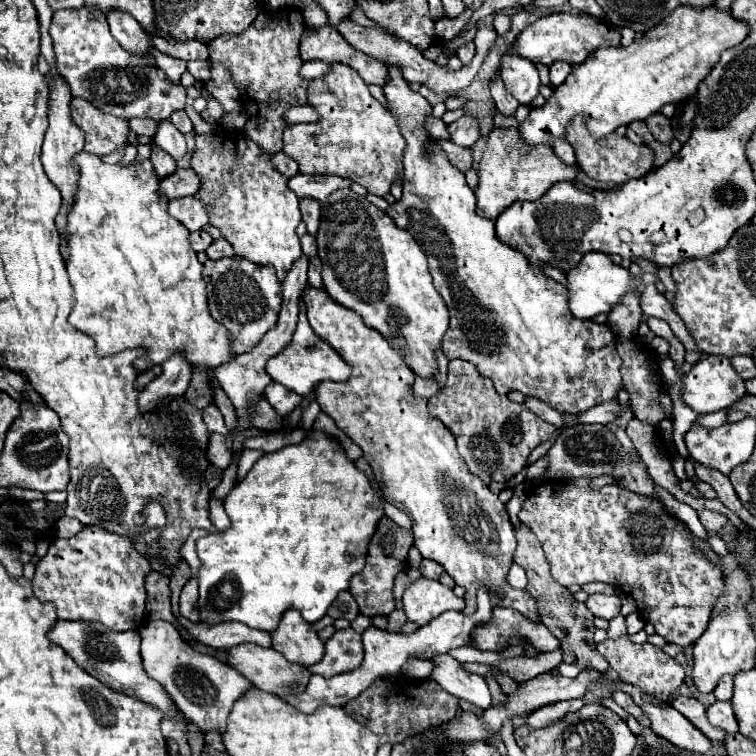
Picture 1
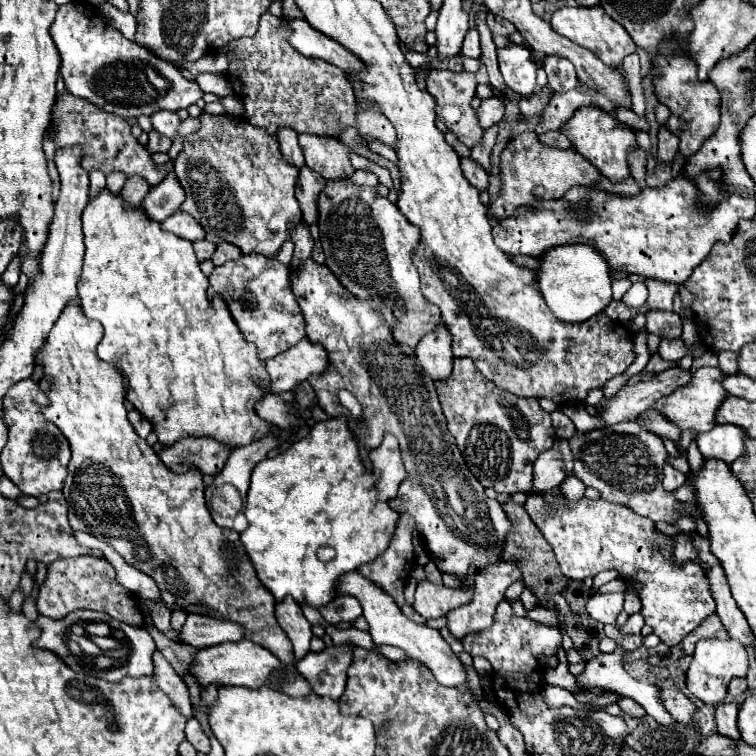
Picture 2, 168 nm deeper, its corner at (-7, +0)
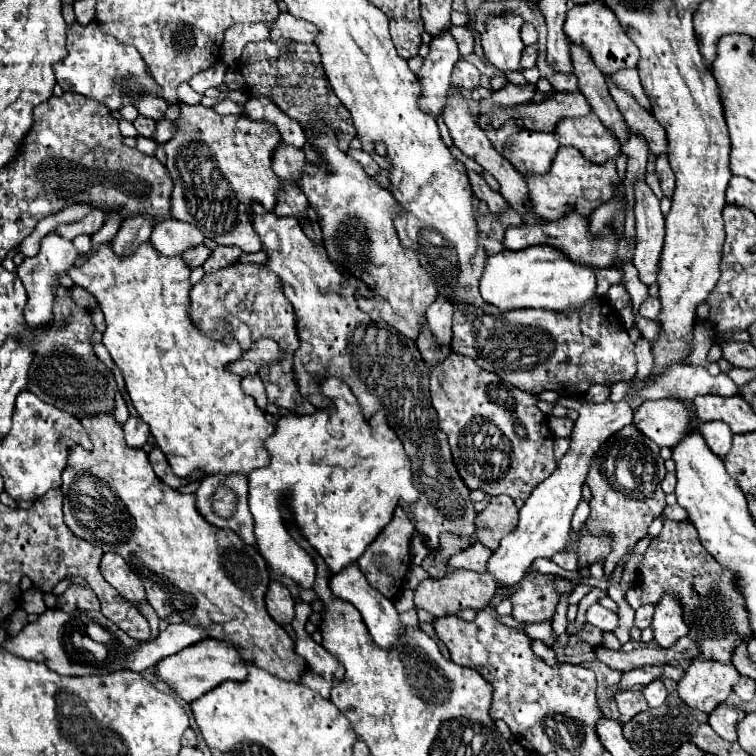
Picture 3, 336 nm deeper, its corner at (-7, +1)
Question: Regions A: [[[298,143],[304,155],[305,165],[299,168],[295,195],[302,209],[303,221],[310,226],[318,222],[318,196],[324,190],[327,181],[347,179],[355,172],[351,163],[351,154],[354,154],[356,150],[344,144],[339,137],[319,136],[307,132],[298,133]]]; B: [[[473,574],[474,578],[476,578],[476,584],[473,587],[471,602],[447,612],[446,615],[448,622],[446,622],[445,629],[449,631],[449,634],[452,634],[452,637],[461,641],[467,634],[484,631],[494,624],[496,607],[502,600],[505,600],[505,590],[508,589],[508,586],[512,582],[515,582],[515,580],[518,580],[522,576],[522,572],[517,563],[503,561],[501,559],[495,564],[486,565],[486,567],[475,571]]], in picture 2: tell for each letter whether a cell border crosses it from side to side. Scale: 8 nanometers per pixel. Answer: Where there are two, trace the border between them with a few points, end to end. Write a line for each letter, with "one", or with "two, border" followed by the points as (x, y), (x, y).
A: two, border (304, 165), (316, 171), (326, 181)
B: one

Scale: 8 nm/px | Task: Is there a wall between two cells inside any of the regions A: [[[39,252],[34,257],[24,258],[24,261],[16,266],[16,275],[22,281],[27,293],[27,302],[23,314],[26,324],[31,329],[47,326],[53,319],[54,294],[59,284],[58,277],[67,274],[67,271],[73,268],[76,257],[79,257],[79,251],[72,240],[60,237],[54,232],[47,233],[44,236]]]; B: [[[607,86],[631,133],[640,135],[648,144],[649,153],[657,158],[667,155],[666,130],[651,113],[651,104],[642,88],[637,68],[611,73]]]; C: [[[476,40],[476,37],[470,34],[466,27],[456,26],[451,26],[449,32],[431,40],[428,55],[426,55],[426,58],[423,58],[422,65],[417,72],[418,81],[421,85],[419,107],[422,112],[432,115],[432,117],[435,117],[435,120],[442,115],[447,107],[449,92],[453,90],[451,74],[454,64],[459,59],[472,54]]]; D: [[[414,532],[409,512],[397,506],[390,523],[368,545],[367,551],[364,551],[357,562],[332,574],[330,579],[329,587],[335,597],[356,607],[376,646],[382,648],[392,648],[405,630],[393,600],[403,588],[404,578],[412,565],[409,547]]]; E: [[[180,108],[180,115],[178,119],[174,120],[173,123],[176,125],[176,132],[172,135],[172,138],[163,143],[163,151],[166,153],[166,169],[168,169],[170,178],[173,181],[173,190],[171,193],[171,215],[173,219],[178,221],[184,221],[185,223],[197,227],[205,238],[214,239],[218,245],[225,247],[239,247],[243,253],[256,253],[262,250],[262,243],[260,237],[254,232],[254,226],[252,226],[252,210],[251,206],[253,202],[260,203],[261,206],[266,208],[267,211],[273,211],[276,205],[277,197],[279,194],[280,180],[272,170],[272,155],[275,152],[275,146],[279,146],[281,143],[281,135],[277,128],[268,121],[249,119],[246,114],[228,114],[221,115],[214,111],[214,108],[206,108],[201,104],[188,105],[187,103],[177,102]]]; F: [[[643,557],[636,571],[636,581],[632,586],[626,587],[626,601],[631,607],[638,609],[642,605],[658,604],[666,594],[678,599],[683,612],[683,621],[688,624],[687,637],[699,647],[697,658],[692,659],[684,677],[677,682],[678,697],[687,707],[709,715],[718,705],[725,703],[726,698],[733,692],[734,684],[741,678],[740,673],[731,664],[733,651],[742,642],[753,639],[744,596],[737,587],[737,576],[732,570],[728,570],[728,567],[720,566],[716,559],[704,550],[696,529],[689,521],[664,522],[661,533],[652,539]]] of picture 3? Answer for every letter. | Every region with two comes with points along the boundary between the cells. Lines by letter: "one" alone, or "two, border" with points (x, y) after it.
A: one
B: two, border (607, 79), (616, 83), (639, 104), (650, 111)
C: two, border (449, 31), (455, 40), (461, 57)
D: two, border (357, 562), (366, 580), (381, 594), (392, 600)
E: one
F: two, border (697, 658), (718, 660), (730, 664)

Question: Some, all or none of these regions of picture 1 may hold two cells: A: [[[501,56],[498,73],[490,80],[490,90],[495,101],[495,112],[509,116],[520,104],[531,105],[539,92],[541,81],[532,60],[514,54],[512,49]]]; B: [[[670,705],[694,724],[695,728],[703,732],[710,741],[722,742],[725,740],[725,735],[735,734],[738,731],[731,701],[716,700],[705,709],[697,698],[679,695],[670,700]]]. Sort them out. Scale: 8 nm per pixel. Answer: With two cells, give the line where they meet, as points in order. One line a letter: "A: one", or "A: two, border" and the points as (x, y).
A: two, border (499, 72), (504, 87), (519, 104)
B: two, border (706, 709), (707, 719), (727, 734)

